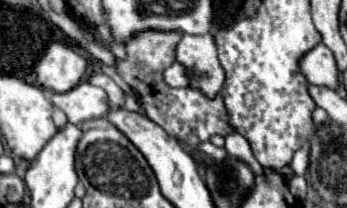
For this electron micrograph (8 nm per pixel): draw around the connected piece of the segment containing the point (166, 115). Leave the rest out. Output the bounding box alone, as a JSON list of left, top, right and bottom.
[117,31,233,153]

